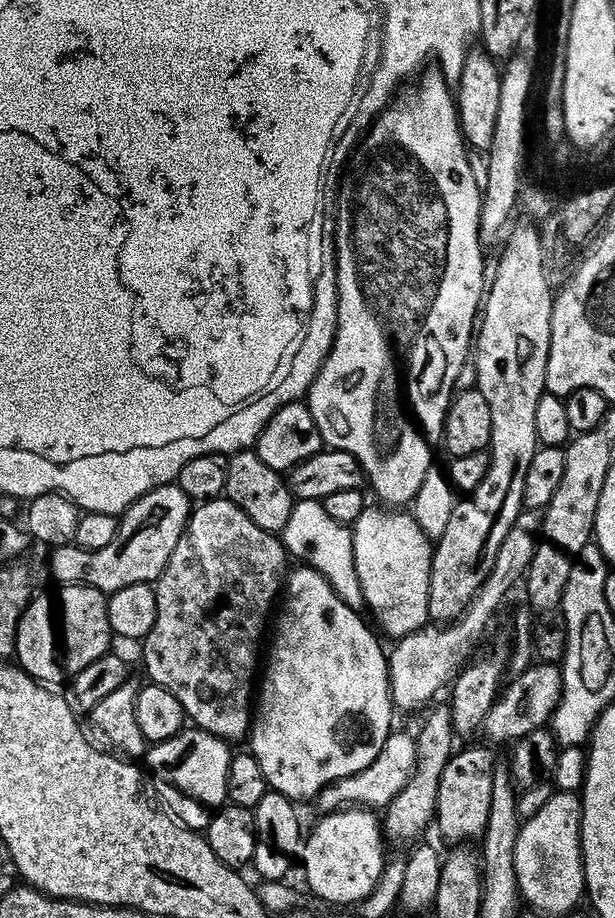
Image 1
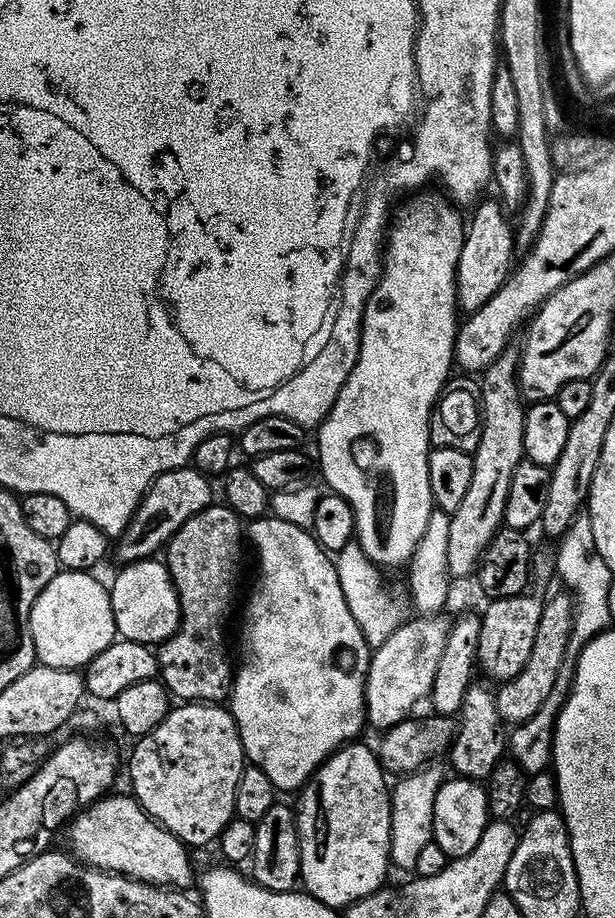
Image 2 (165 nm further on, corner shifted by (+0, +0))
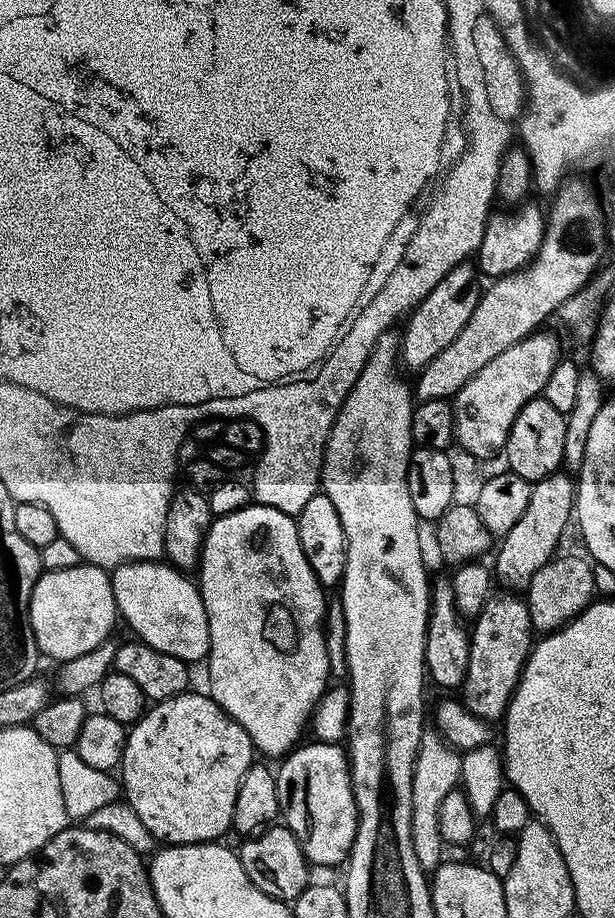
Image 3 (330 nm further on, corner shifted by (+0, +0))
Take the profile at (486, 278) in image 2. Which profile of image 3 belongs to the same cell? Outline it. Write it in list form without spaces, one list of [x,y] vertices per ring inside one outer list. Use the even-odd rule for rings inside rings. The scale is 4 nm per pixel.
[[[465,262],[454,266],[454,270],[450,270],[446,278],[442,278],[442,282],[438,282],[438,286],[434,286],[434,290],[430,290],[430,294],[412,309],[405,321],[406,328],[400,336],[400,360],[406,368],[408,366],[413,372],[418,372],[450,346],[454,338],[462,332],[480,301],[480,280],[482,281],[482,276],[475,263]]]

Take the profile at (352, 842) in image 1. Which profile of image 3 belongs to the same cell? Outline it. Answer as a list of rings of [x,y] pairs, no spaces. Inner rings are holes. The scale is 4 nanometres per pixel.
[[[301,743],[275,769],[282,820],[296,835],[309,865],[343,865],[356,837],[356,803],[348,753],[339,743]]]

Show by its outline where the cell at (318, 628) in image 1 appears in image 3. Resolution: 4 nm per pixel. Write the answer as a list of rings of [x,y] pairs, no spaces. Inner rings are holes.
[[[255,502],[249,503],[248,507],[242,510],[234,510],[234,514],[215,517],[208,525],[204,534],[204,543],[200,546],[199,572],[199,592],[202,602],[205,604],[206,618],[209,619],[209,650],[206,657],[209,688],[207,691],[216,701],[216,705],[228,716],[233,716],[242,726],[242,730],[246,730],[246,734],[250,734],[253,749],[257,753],[265,752],[268,756],[276,756],[275,758],[283,757],[301,743],[300,735],[304,730],[306,732],[306,725],[309,723],[316,704],[330,684],[328,681],[328,675],[330,675],[328,667],[329,641],[326,639],[324,625],[326,620],[326,595],[324,596],[324,593],[326,592],[311,568],[310,562],[307,561],[306,554],[303,553],[297,521],[291,516],[282,514],[282,510],[274,510],[270,506]]]

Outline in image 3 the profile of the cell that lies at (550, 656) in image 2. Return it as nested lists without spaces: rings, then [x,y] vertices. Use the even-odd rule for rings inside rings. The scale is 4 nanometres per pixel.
[[[576,554],[557,555],[542,566],[531,578],[524,592],[530,610],[533,629],[540,634],[554,632],[564,627],[580,612],[584,612],[595,599],[596,588],[593,576],[593,563]]]

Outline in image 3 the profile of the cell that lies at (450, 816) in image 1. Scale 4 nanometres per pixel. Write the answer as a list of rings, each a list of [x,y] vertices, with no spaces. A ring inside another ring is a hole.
[[[496,590],[489,596],[486,606],[474,617],[476,624],[470,628],[469,665],[466,668],[465,680],[462,685],[462,703],[479,719],[487,722],[503,721],[508,713],[508,704],[520,684],[520,676],[524,672],[524,664],[534,643],[534,629],[531,624],[530,610],[523,595],[512,590]]]

